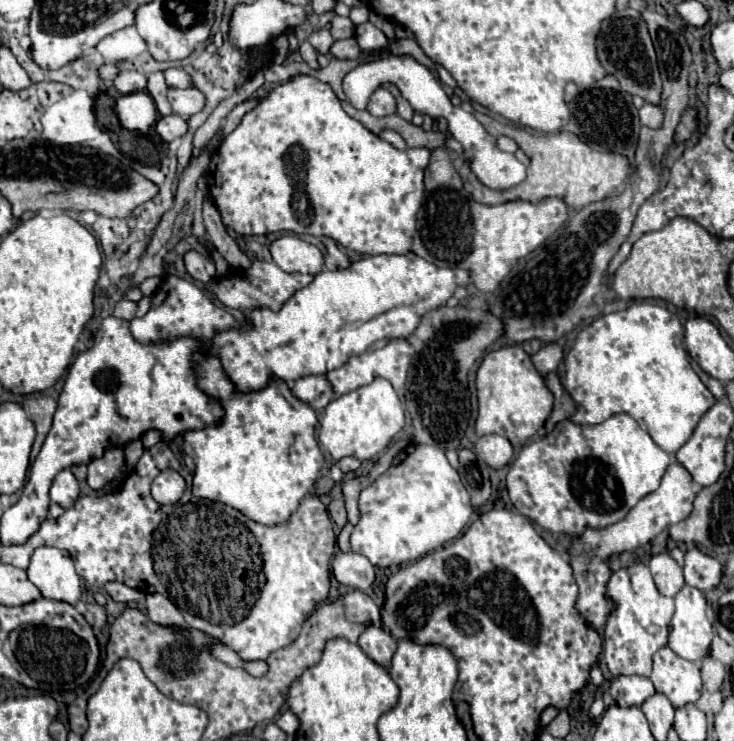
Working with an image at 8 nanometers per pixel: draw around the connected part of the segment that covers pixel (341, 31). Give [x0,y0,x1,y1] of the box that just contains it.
[317,11,355,40]

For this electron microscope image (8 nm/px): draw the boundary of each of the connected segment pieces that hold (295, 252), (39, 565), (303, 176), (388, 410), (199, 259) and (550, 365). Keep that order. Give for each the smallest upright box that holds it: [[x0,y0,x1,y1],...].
[[270,236,324,274],[28,548,82,606],[206,76,430,254],[318,378,404,462],[184,250,216,282],[532,344,564,376]]

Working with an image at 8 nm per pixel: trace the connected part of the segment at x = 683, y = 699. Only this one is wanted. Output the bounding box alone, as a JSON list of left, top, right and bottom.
[650,646,700,708]

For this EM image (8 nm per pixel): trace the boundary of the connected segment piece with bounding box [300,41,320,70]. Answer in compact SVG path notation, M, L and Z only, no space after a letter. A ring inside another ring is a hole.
M305 41L304 44L300 44L300 56L302 56L302 60L304 60L310 68L314 68L314 70L320 68L318 62L316 62L316 52L314 52L314 48L310 46L309 42Z

